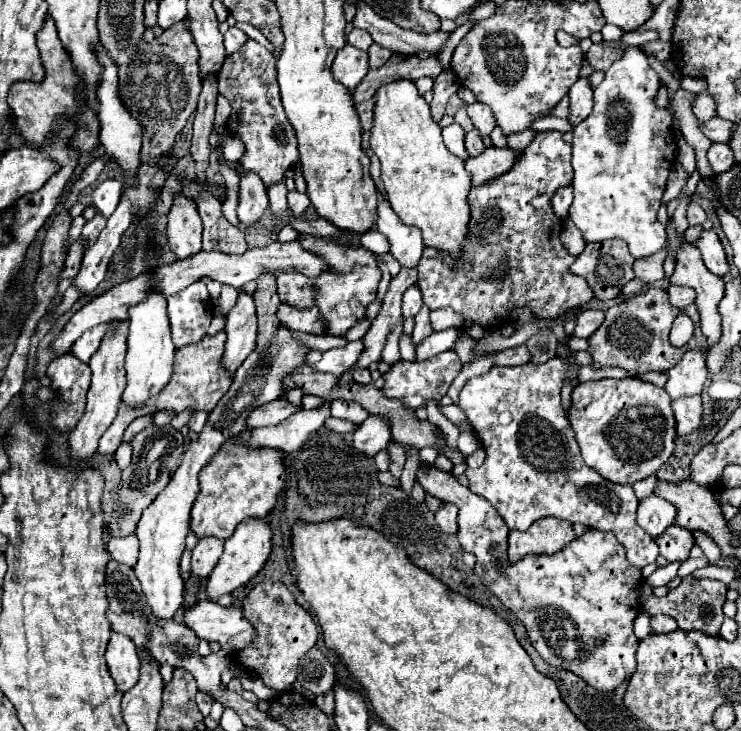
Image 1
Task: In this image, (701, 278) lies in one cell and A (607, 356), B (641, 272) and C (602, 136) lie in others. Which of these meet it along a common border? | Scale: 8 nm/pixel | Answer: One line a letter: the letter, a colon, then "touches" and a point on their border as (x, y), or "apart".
A: touches (700, 325)
B: touches (665, 252)
C: touches (666, 235)

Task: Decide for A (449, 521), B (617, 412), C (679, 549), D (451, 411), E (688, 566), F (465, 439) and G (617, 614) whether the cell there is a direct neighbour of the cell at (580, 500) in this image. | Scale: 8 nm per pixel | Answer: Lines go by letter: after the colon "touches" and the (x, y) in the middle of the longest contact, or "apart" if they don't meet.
A: apart
B: touches (585, 462)
C: touches (657, 545)
D: touches (463, 413)
E: apart
F: touches (477, 438)
G: touches (619, 544)

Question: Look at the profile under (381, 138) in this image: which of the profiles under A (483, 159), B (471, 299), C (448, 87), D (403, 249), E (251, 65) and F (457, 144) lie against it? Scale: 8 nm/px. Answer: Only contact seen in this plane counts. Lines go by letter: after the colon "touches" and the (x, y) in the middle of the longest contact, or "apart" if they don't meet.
A: touches (467, 172)
B: touches (466, 229)
C: touches (431, 114)
D: touches (404, 222)
E: apart
F: touches (448, 148)

